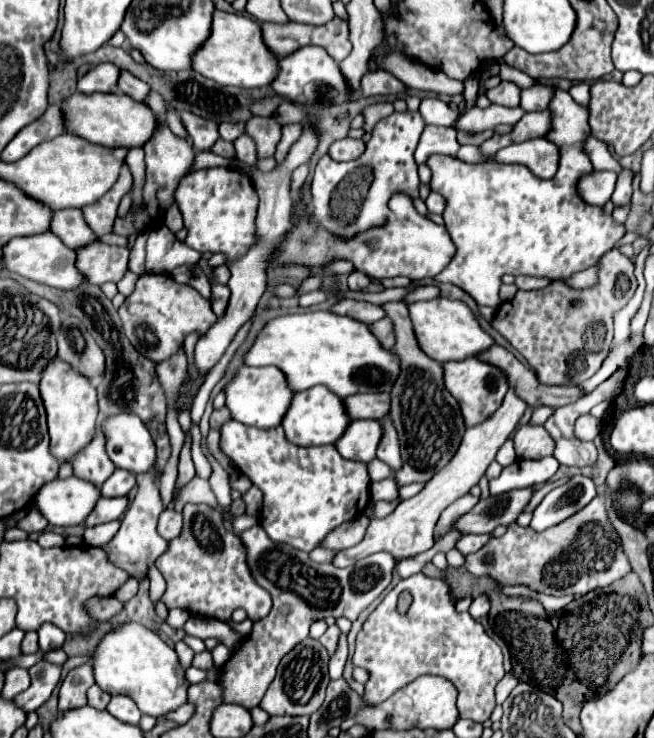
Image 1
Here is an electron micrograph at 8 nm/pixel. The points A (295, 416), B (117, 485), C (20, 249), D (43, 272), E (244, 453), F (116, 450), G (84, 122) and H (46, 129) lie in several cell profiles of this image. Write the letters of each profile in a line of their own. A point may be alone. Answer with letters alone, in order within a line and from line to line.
A
B
C D
E
F
G
H

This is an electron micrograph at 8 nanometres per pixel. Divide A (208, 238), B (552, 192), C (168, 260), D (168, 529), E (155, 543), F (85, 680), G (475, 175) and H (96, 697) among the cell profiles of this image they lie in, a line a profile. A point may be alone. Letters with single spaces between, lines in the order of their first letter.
A
B G
C
D
E
F
H

